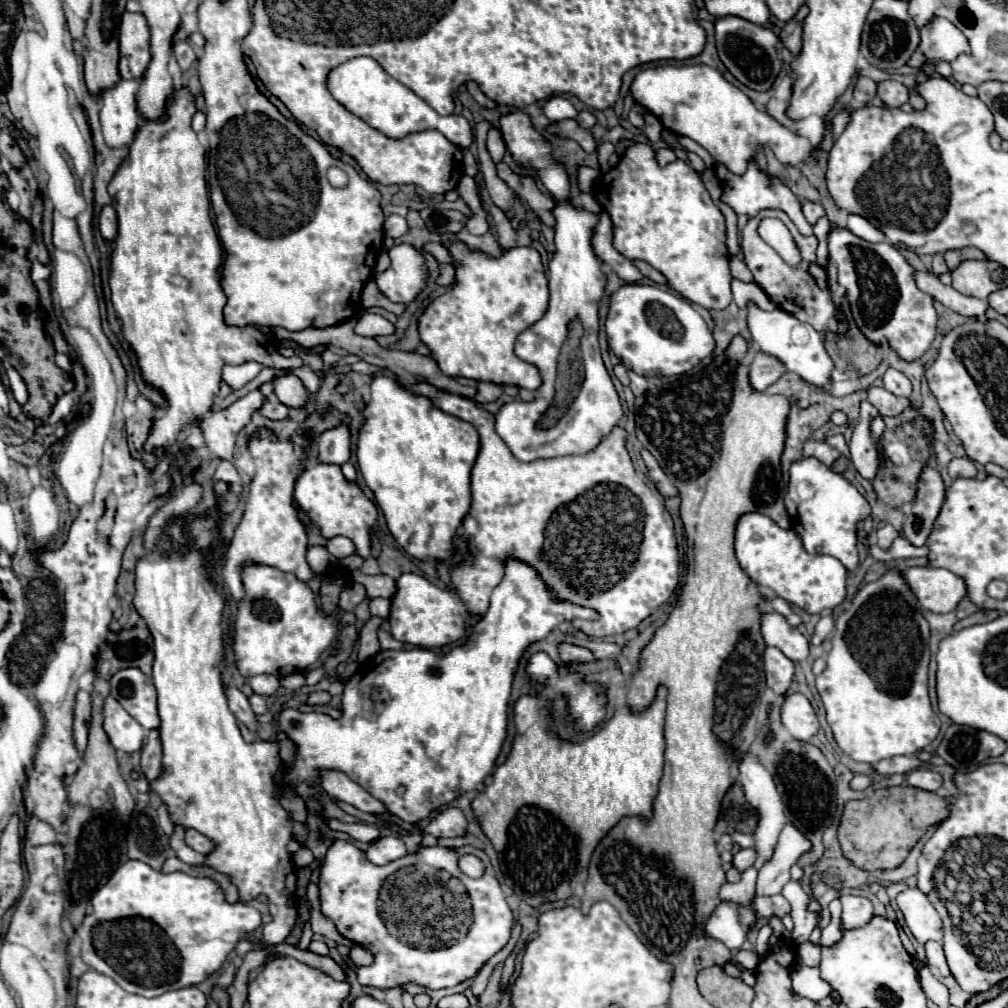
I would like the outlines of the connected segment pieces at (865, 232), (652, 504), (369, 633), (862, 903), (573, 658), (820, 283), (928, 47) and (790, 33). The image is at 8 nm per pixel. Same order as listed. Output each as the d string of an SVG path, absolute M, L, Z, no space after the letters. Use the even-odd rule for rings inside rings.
M848 217L848 231L852 231L856 237L868 241L868 243L880 243L886 241L886 237L882 237L882 231L874 229L864 217Z
M428 383L408 387L434 399L442 411L472 423L480 433L480 453L472 469L472 507L462 523L462 539L468 545L470 559L450 567L452 585L446 589L436 587L426 577L416 573L400 576L396 581L396 595L392 597L388 617L390 633L394 639L426 649L444 647L462 639L466 635L466 619L486 613L490 593L502 581L504 565L508 559L518 559L534 567L538 577L558 599L594 609L598 613L596 621L572 621L576 629L590 637L606 637L630 631L670 599L678 585L680 565L674 523L670 513L664 509L664 497L636 475L624 445L626 431L622 427L614 427L600 441L600 445L586 455L564 455L524 463L510 453L510 449L494 431L494 417L486 409L476 407L472 399L438 391Z
M372 617L370 621L366 621L366 625L360 631L360 649L358 649L358 661L366 661L368 657L376 655L380 651L380 643L376 637L376 629L382 625L382 619Z
M842 895L842 925L844 929L856 929L864 927L874 917L874 905L866 897L854 897L854 895Z
M560 645L560 659L564 661L564 665L576 665L576 663L590 663L596 661L596 657L584 649L584 647L576 647L576 645Z
M766 209L766 211L760 211L756 217L752 217L746 225L746 229L742 231L742 251L744 251L744 261L748 265L748 269L752 271L754 275L754 281L758 287L764 289L764 293L776 303L782 307L782 299L798 305L800 309L796 311L796 317L800 321L806 321L810 323L816 331L820 333L826 333L826 329L834 329L834 325L838 325L838 329L842 329L842 319L840 319L840 313L834 305L834 301L830 299L830 291L828 291L828 283L826 283L826 271L816 263L816 237L802 237L798 233L798 229L794 229L794 223L790 221L790 217L786 217L786 213L782 211L776 211L776 209ZM764 217L774 217L774 219L780 219L784 225L790 225L790 233L794 237L794 243L796 247L800 249L800 255L802 255L802 261L798 263L798 267L790 267L784 263L784 259L768 245L762 241L762 237L758 235L758 223L764 219Z
M932 19L928 25L924 25L920 29L920 45L918 51L924 53L926 57L926 65L920 67L920 71L930 77L934 75L934 65L938 61L954 61L960 53L966 53L968 47L968 39L964 37L964 33L952 25L946 19Z
M802 5L800 11L786 23L786 27L780 33L782 43L792 51L792 55L798 55L798 49L802 49L802 21L808 15L808 7Z

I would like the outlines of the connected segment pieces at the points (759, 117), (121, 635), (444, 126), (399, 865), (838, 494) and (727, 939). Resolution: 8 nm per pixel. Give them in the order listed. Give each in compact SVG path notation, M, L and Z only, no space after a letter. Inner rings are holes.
M660 65L642 69L634 77L630 93L666 129L700 143L718 165L724 165L734 175L742 175L764 147L772 149L778 161L788 165L800 165L814 149L806 137L792 133L768 113L756 109L738 87L730 85L708 65Z
M146 627L122 629L112 635L110 645L118 659L114 667L122 667L120 663L126 663L124 667L138 667L142 673L150 677L150 665L154 661L154 645L150 631Z
M354 57L332 69L328 73L328 91L342 107L346 107L350 113L354 113L356 117L360 117L370 127L378 129L390 139L402 139L410 133L436 129L456 147L466 149L472 143L472 129L462 115L438 115L426 101L422 101L406 85L390 77L382 69L382 65L372 57Z
M336 839L324 857L324 863L320 867L320 909L322 915L334 921L338 933L346 939L350 939L356 945L362 945L366 951L374 955L374 963L370 967L358 967L358 983L370 985L378 989L394 989L404 983L416 983L420 987L428 989L442 989L442 987L454 987L470 977L474 977L480 967L498 953L510 939L510 929L514 925L512 911L504 899L504 893L500 889L500 883L494 875L494 869L490 865L488 855L482 849L476 849L472 845L466 845L458 851L450 851L446 847L424 847L416 853L404 855L402 859L396 859L386 865L374 865L366 859L366 853L360 851L350 841ZM464 853L472 853L482 859L486 865L486 871L480 879L470 879L458 869L458 857ZM406 865L434 865L434 869L446 869L450 875L456 875L464 885L472 901L472 913L474 923L464 937L464 941L452 945L450 949L436 949L436 951L422 951L422 949L410 949L408 945L402 945L398 939L394 939L380 915L378 915L378 891L388 875L392 875L396 869L406 869Z
M808 457L796 461L790 467L790 485L784 503L792 521L792 529L800 535L802 545L808 553L832 555L842 561L848 571L854 571L858 567L856 523L864 521L870 515L870 505L852 483L828 469L818 459Z
M720 901L706 921L704 935L708 939L722 941L728 949L740 949L740 945L746 939L746 931L740 923L740 913L736 903Z

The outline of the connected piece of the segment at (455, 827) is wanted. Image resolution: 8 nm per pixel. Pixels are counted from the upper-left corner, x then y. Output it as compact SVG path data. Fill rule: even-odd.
M450 807L450 809L440 811L422 829L422 833L430 833L436 839L440 839L440 837L462 837L462 835L466 835L466 829L468 829L468 821L466 821L464 813L456 807Z

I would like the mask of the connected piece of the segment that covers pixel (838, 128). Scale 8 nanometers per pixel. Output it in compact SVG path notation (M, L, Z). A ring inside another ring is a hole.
M844 109L844 111L840 111L840 113L832 119L832 133L834 133L834 137L838 137L838 135L846 129L846 125L850 123L850 115L852 115L852 111L850 111L850 109Z

